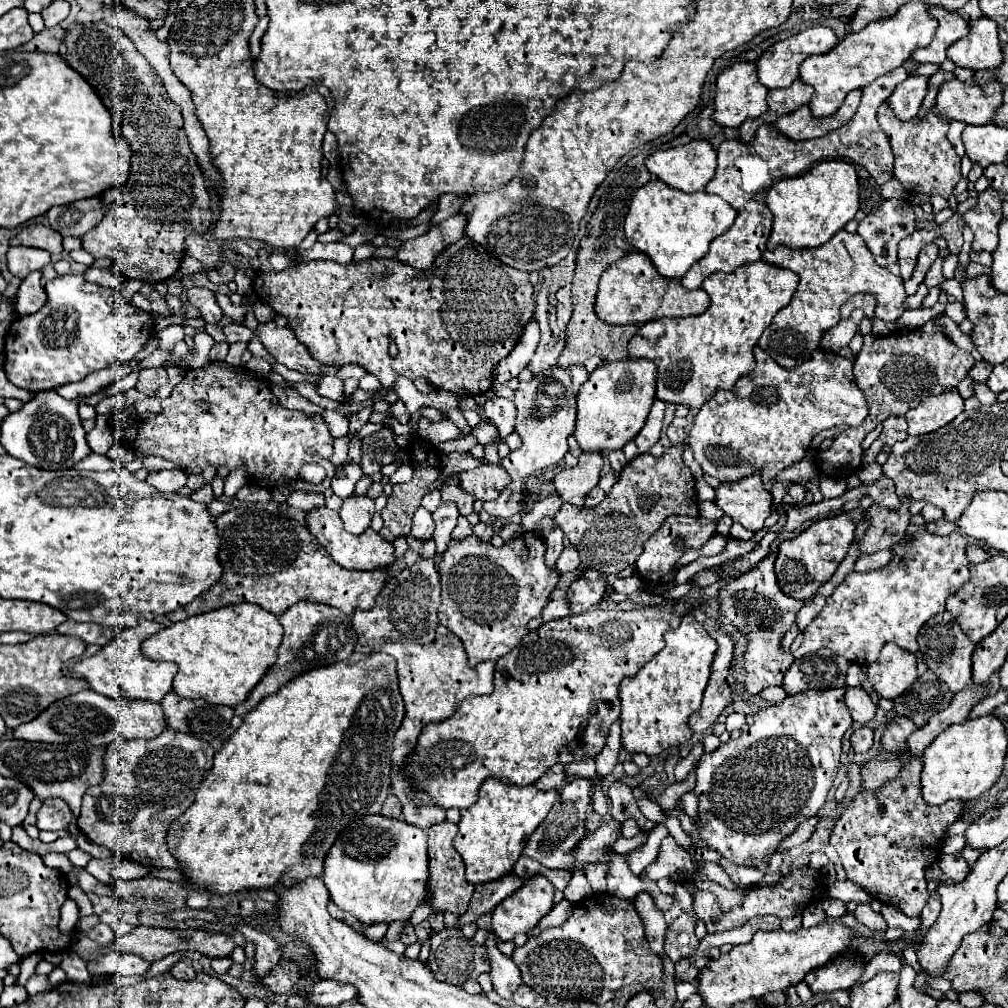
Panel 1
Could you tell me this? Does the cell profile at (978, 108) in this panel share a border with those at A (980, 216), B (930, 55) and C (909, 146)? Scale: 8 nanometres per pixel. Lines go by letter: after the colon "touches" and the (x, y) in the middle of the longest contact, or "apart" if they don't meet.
A: apart
B: apart
C: touches (941, 116)

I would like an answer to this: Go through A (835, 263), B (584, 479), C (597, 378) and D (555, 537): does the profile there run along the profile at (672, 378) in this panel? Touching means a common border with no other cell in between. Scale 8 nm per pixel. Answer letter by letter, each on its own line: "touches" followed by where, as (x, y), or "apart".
A: touches (790, 299)
B: apart
C: touches (655, 371)
D: apart

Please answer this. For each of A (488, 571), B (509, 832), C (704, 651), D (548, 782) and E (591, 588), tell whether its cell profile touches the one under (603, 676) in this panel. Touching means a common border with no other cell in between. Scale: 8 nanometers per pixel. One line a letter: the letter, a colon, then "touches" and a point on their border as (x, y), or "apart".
A: touches (514, 647)
B: touches (496, 778)
C: touches (645, 664)
D: touches (548, 768)
E: touches (586, 610)

